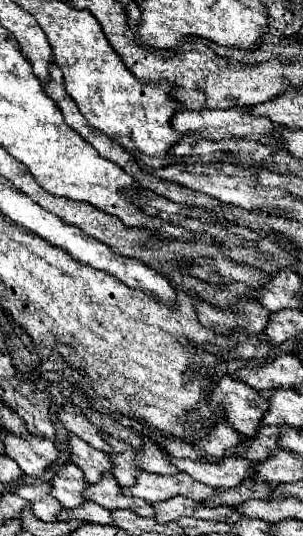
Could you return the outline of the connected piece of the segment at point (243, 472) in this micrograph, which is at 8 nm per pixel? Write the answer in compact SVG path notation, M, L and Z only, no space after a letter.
M225 456L221 464L213 462L195 462L181 458L167 458L179 472L189 474L191 478L211 486L211 488L235 488L243 480L251 478L253 462L239 456Z

